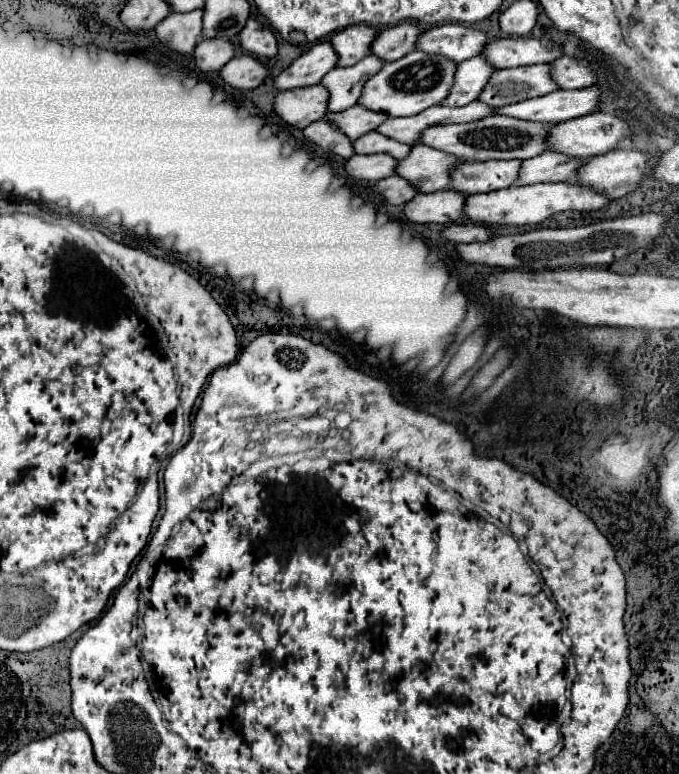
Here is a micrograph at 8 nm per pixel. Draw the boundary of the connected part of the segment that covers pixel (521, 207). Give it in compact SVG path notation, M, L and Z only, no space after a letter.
M531 184L531 186L511 186L505 190L495 190L487 194L471 194L467 196L465 216L475 224L493 224L493 226L533 226L545 222L555 212L567 210L599 210L609 200L591 188L583 188L577 184Z

